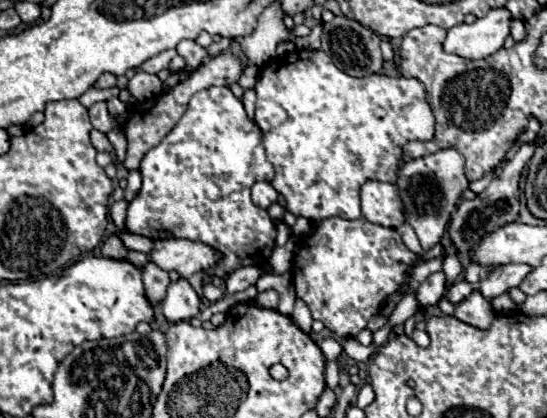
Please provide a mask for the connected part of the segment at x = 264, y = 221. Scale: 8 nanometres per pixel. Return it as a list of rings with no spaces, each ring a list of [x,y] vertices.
[[[213,86],[197,92],[187,112],[181,116],[177,126],[161,140],[159,146],[151,148],[141,160],[143,188],[137,198],[129,204],[127,210],[127,230],[147,238],[187,238],[195,242],[205,242],[219,252],[223,252],[223,264],[207,270],[205,282],[211,282],[211,276],[217,274],[227,278],[229,272],[241,266],[263,266],[265,254],[271,254],[275,248],[275,224],[271,222],[267,210],[257,208],[251,202],[251,186],[259,180],[273,180],[273,166],[265,156],[263,136],[255,120],[251,120],[243,108],[243,102],[227,88]]]

